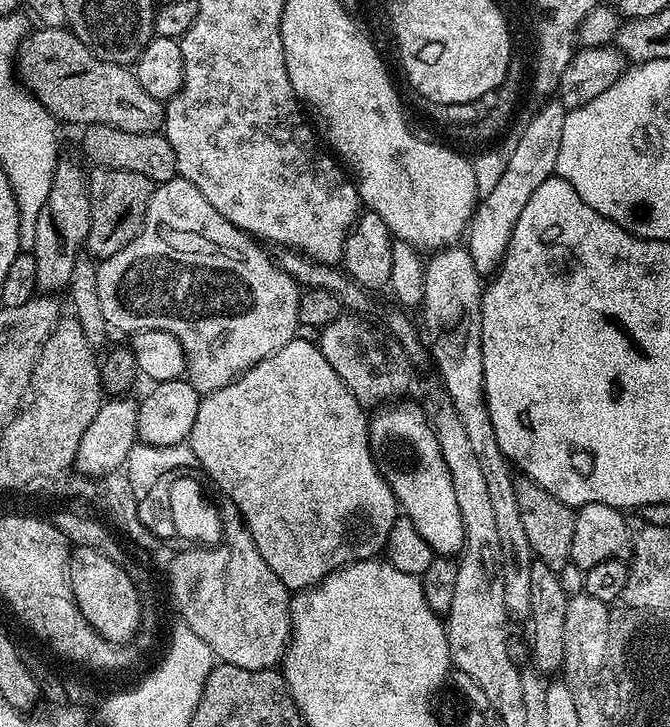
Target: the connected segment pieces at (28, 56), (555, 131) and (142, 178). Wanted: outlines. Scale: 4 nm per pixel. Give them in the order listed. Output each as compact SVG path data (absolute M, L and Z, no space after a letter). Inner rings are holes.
M40 26L37 29L37 32L36 29L29 31L20 43L20 48L16 51L14 68L20 83L36 97L36 100L42 102L42 106L46 106L46 110L56 117L57 121L64 123L65 120L68 124L80 124L79 126L105 124L114 126L118 130L126 130L130 134L160 132L163 129L164 104L150 98L150 94L142 90L136 73L131 67L98 58L67 27Z
M556 98L541 104L544 105L529 118L528 125L521 130L508 161L503 161L494 190L479 197L476 211L466 229L467 250L481 274L492 274L499 268L510 246L518 217L522 215L526 202L530 202L530 194L534 194L534 190L538 190L538 186L542 186L542 182L546 182L546 178L555 173L558 146L562 146L562 126L566 126L568 112Z
M93 167L87 173L88 197L90 198L90 234L86 251L97 261L118 254L129 244L144 224L146 210L150 206L153 183L146 174L134 174L130 170Z

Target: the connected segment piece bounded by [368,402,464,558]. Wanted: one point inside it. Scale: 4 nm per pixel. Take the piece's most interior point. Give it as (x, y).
(405, 448)

